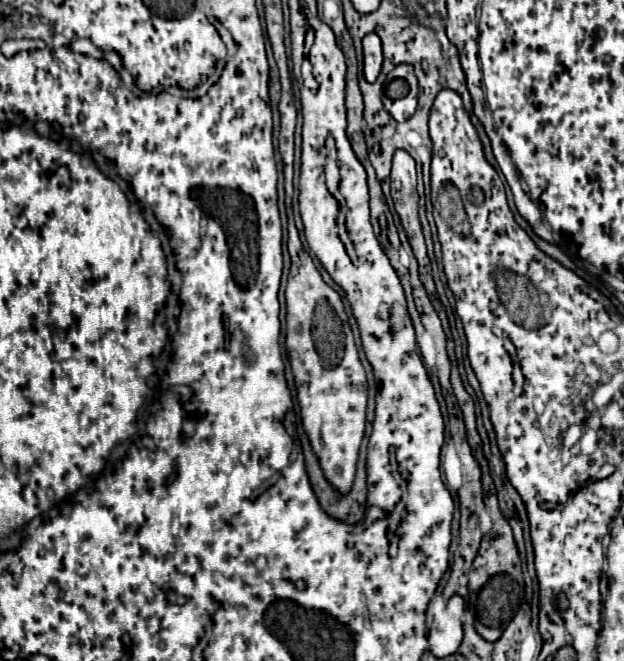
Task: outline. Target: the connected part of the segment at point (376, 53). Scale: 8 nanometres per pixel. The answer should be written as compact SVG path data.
M369 33L363 37L363 55L365 55L365 79L369 83L375 83L375 79L381 73L381 65L383 65L383 51L381 51L381 39L375 33Z

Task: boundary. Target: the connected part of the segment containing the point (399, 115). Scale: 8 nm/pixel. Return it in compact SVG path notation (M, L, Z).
M413 87L405 97L401 99L389 99L385 97L383 99L383 105L387 107L389 115L397 121L397 123L403 123L407 121L409 117L413 117L415 109L417 109L417 87Z

